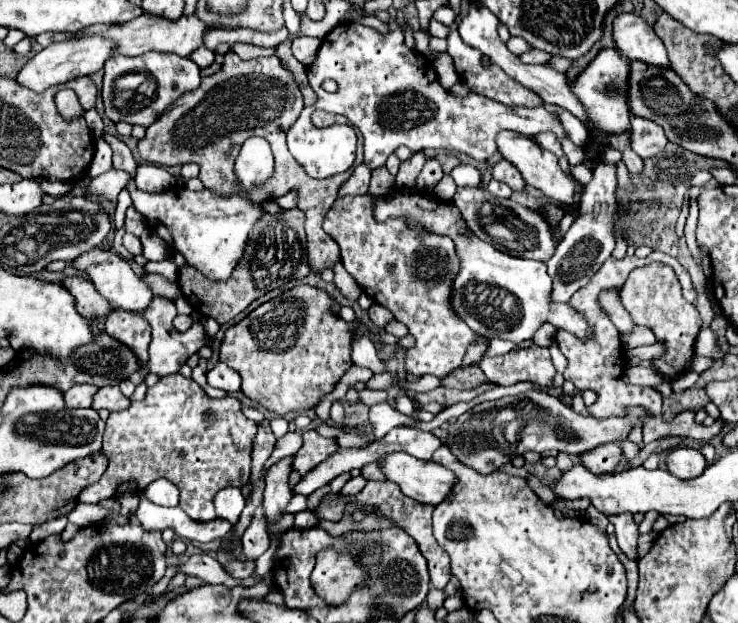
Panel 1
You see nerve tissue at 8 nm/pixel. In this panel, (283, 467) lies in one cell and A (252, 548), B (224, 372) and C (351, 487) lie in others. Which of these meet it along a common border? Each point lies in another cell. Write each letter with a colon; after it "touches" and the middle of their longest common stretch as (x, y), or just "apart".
A: touches (263, 516)
B: apart
C: apart

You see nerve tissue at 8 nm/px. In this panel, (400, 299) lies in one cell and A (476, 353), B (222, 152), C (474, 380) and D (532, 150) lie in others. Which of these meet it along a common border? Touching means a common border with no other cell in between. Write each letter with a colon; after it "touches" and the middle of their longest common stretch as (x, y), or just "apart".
A: touches (467, 349)
B: touches (328, 233)
C: touches (451, 371)
D: apart

